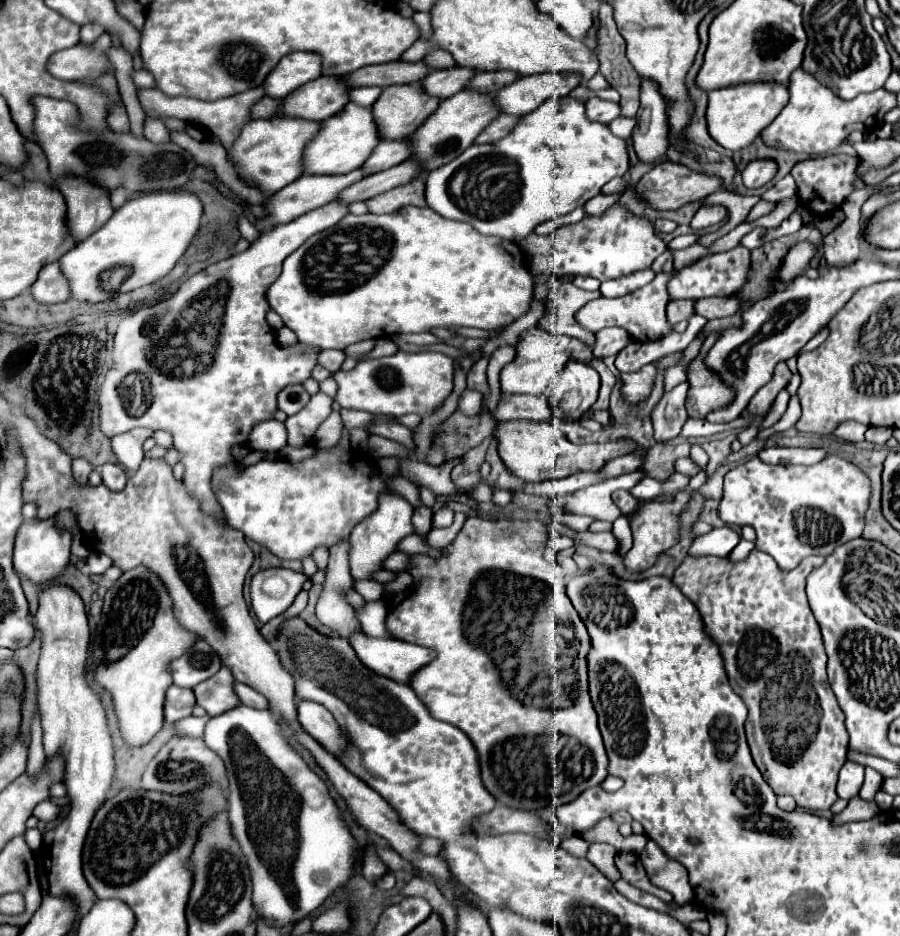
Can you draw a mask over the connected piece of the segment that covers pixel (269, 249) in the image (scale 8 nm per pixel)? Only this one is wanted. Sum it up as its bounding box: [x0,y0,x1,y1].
[100,201,346,523]

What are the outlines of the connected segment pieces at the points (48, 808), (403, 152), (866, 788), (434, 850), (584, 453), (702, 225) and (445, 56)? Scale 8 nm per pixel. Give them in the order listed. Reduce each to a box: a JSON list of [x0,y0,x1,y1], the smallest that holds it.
[[32,801,60,821],[362,139,408,175],[860,767,882,801],[419,838,443,855],[492,419,632,481],[690,205,728,231],[426,49,456,69]]

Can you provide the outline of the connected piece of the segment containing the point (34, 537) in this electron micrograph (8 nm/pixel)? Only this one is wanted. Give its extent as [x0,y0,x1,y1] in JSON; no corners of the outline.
[14,519,72,585]

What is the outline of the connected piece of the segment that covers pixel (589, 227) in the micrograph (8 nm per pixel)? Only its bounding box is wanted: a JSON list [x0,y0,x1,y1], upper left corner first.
[520,203,666,281]

